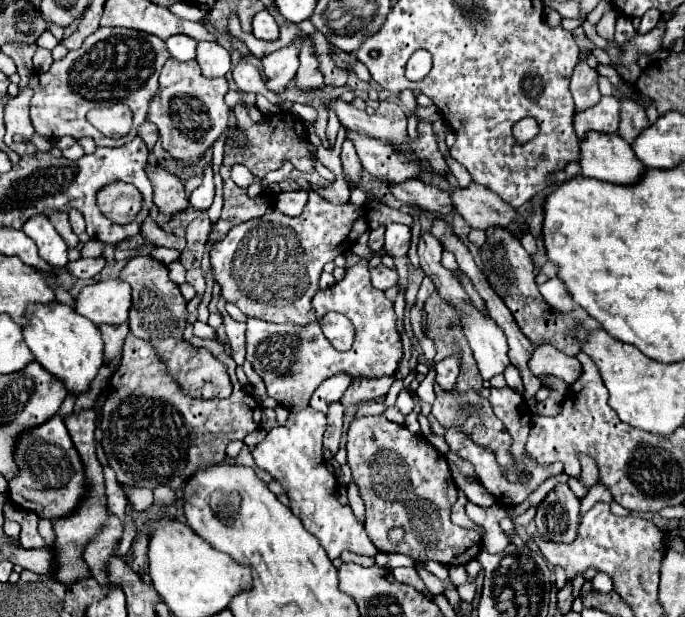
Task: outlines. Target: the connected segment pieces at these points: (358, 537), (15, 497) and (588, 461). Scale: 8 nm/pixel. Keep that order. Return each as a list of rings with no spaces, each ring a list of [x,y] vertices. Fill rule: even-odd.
[[[314,408],[290,412],[286,426],[268,432],[266,440],[258,444],[252,454],[256,466],[266,470],[276,482],[282,484],[290,498],[290,510],[302,520],[304,528],[314,534],[328,558],[338,558],[342,550],[350,550],[364,556],[374,556],[378,550],[370,542],[364,526],[354,518],[350,506],[344,506],[336,498],[336,476],[328,472],[322,456],[322,436],[326,430],[326,416]]]
[[[60,416],[50,418],[44,426],[36,426],[24,434],[16,444],[16,464],[18,474],[8,482],[10,500],[22,508],[36,512],[40,518],[58,520],[76,510],[88,492],[88,482],[84,476],[84,464],[72,438]]]
[[[582,454],[582,456],[580,456],[580,466],[582,466],[582,480],[584,480],[584,486],[586,486],[586,488],[594,486],[594,484],[598,482],[598,464],[596,464],[590,456]]]

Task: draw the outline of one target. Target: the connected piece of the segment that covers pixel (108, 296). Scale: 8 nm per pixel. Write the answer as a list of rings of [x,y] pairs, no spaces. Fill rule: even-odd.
[[[100,280],[82,288],[76,298],[76,312],[94,324],[124,324],[132,306],[130,286],[122,280]]]

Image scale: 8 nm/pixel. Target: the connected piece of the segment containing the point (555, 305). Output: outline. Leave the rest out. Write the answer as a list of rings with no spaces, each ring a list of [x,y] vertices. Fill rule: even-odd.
[[[552,278],[540,286],[540,294],[552,306],[554,312],[568,312],[574,308],[574,300],[560,278]]]

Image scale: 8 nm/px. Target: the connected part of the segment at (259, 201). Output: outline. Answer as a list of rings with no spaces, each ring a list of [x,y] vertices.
[[[232,180],[224,182],[224,208],[220,220],[214,224],[210,232],[210,244],[224,238],[230,228],[242,224],[252,218],[260,218],[268,210],[272,210],[272,198],[268,194],[260,194],[258,198],[248,198],[246,190],[236,186]]]

